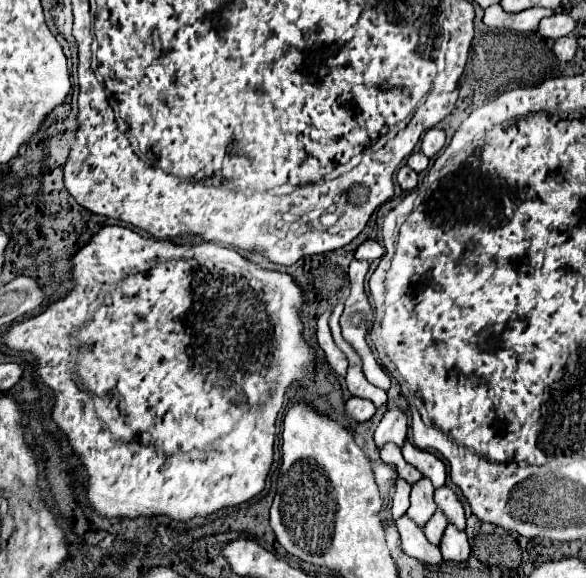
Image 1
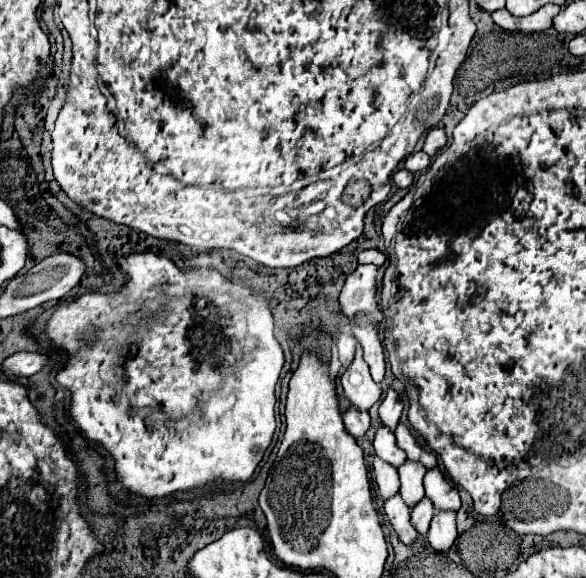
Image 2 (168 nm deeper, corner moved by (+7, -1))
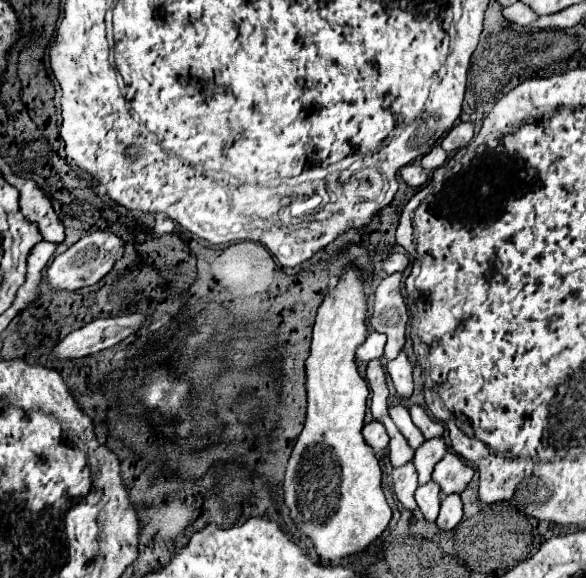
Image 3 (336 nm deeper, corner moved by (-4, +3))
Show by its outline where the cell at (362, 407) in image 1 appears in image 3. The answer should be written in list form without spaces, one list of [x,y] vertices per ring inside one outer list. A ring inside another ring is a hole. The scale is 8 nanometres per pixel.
[[[378,420],[366,424],[364,430],[362,430],[362,434],[364,434],[366,444],[372,446],[374,450],[386,450],[386,448],[388,448],[388,440],[390,440],[390,438],[388,438],[388,434],[386,434],[386,428],[384,428]]]

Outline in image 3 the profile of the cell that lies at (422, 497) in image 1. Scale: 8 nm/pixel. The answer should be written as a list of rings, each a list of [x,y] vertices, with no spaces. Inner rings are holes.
[[[442,436],[436,440],[424,440],[424,444],[420,444],[420,448],[416,448],[414,466],[418,470],[418,484],[426,484],[430,480],[436,462],[442,460],[446,450],[448,448],[446,448],[446,442]]]

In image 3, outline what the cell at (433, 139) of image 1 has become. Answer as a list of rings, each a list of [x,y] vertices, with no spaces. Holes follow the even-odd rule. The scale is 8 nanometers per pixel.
[[[458,122],[444,138],[442,138],[442,148],[446,152],[454,152],[464,148],[474,136],[474,124],[470,122]]]

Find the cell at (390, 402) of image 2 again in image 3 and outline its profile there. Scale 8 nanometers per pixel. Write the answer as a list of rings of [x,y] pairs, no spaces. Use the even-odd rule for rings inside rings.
[[[402,350],[396,356],[396,360],[390,360],[386,364],[386,370],[388,370],[388,374],[390,374],[390,378],[392,378],[394,386],[396,386],[398,396],[408,398],[412,394],[412,390],[414,390],[414,382],[412,382],[412,364],[410,364],[406,352]]]

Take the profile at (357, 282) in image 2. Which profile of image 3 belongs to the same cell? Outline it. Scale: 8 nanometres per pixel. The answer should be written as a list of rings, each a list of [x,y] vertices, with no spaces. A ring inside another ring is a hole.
[[[392,274],[382,278],[376,288],[370,326],[376,332],[388,336],[384,356],[394,360],[406,342],[406,324],[408,324],[408,308],[402,296],[402,274]]]

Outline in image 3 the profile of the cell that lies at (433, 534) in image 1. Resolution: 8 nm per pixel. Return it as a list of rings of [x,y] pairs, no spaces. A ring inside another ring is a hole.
[[[432,480],[424,486],[418,486],[416,490],[416,504],[428,522],[434,522],[438,516],[438,510],[440,510],[438,494],[440,494],[440,486]]]

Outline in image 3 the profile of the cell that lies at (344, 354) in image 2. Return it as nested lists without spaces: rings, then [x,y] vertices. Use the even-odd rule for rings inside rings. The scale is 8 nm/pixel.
[[[372,332],[366,342],[356,350],[356,358],[362,362],[370,362],[374,358],[380,358],[384,354],[384,344],[386,344],[386,336]]]

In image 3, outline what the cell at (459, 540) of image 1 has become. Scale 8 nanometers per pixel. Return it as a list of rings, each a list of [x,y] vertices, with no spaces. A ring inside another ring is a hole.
[[[444,496],[440,502],[440,514],[436,518],[436,524],[442,530],[452,530],[462,520],[462,502],[460,496]]]

